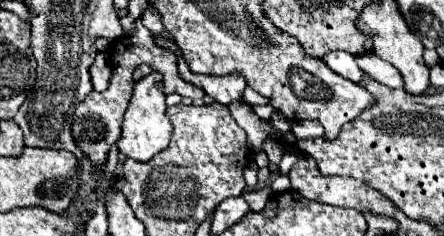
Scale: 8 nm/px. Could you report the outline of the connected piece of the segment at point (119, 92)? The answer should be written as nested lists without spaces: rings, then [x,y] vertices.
[[[138,19],[136,21],[136,31],[134,31],[134,39],[132,37],[120,37],[118,41],[112,43],[114,49],[112,49],[112,55],[110,55],[110,61],[112,61],[112,77],[110,77],[110,85],[106,91],[98,93],[98,91],[92,91],[86,95],[86,99],[78,105],[76,109],[76,115],[74,115],[74,121],[72,121],[72,137],[76,141],[76,145],[82,149],[82,153],[90,159],[92,167],[94,167],[94,175],[96,175],[96,183],[104,177],[104,167],[108,163],[108,153],[110,153],[110,147],[120,139],[120,125],[122,125],[122,115],[126,111],[126,105],[130,101],[130,95],[132,95],[132,87],[134,87],[134,81],[132,81],[132,73],[136,67],[140,67],[142,63],[150,65],[154,71],[162,73],[162,93],[168,95],[168,93],[178,93],[182,97],[190,97],[190,99],[202,99],[204,97],[204,91],[200,87],[194,87],[190,83],[186,83],[180,75],[178,75],[178,69],[176,69],[176,55],[164,47],[158,47],[154,43],[154,37],[152,33],[142,25],[142,21]]]

